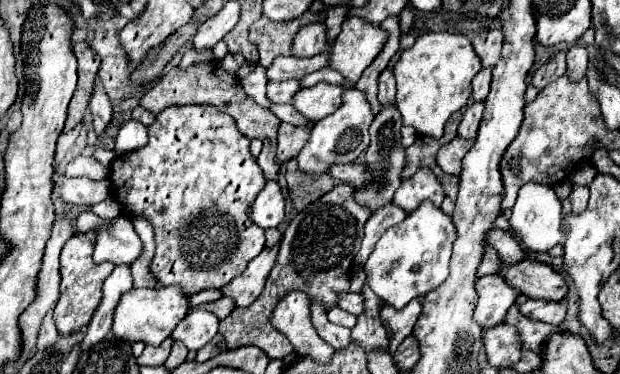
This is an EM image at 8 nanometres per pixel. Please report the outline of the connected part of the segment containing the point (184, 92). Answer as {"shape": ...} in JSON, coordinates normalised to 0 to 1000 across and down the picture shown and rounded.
{"shape":[[[321,166],[311,171],[302,187],[289,187],[289,182],[276,182],[231,262],[227,262],[227,283],[247,305],[263,299],[273,283],[298,283],[298,278],[340,278],[347,289],[353,289],[356,299],[369,305],[379,316],[382,342],[392,364],[398,369],[418,369],[418,374],[444,374],[447,369],[447,342],[450,342],[450,316],[444,305],[437,305],[434,294],[421,289],[418,278],[408,273],[408,262],[402,262],[392,246],[392,230],[385,219],[385,209],[366,198],[353,166]]]}

